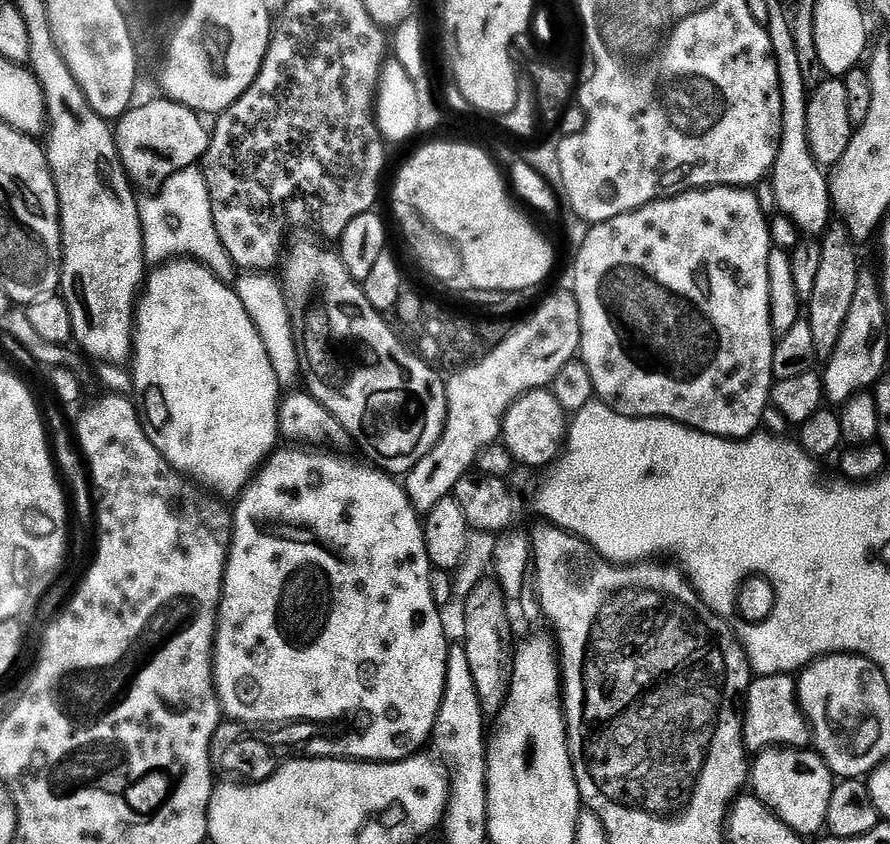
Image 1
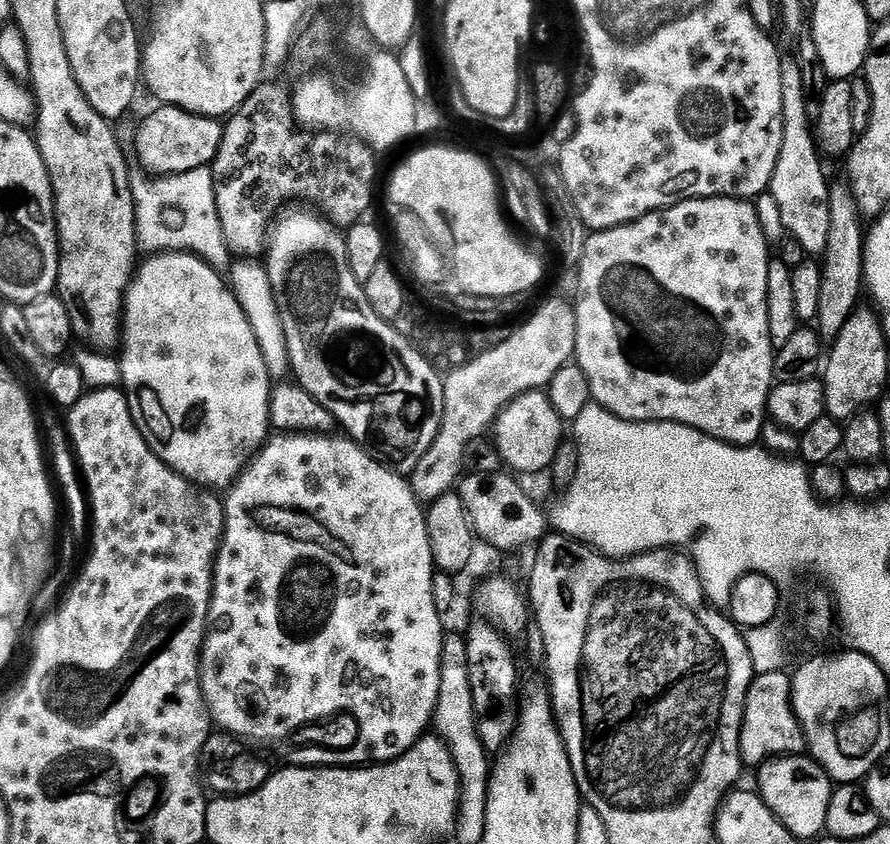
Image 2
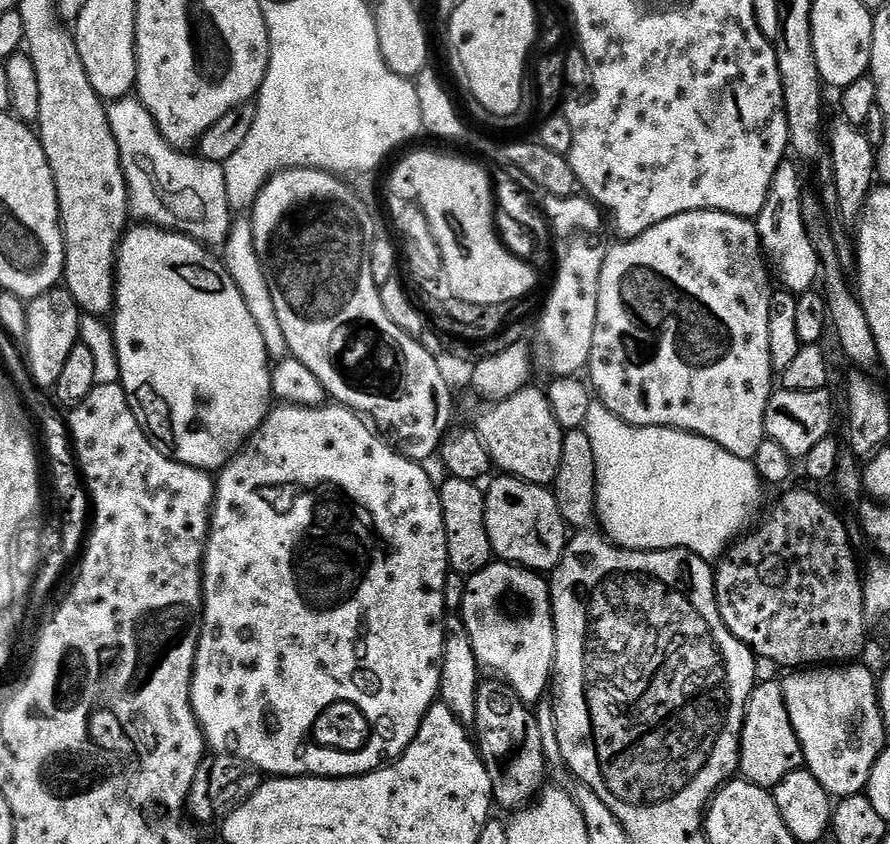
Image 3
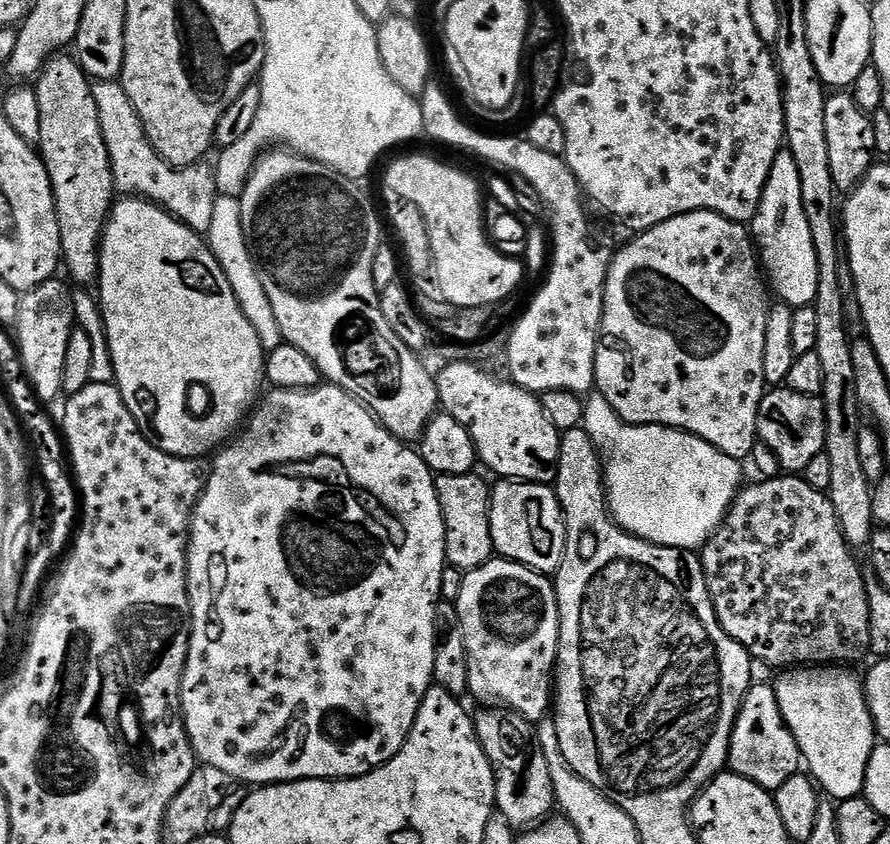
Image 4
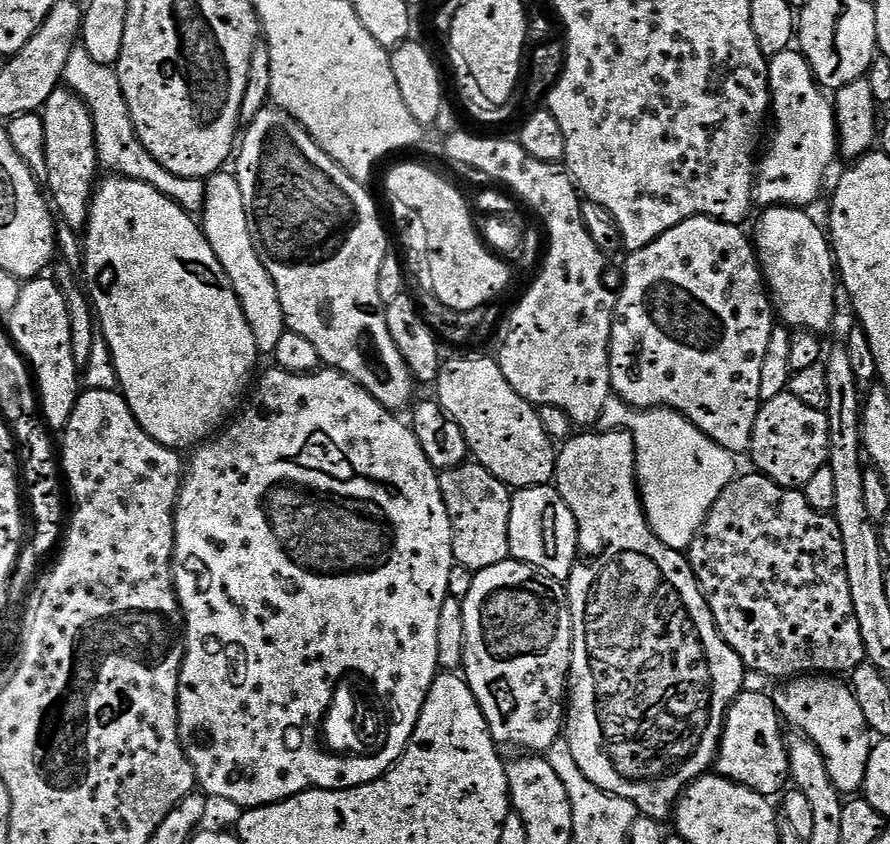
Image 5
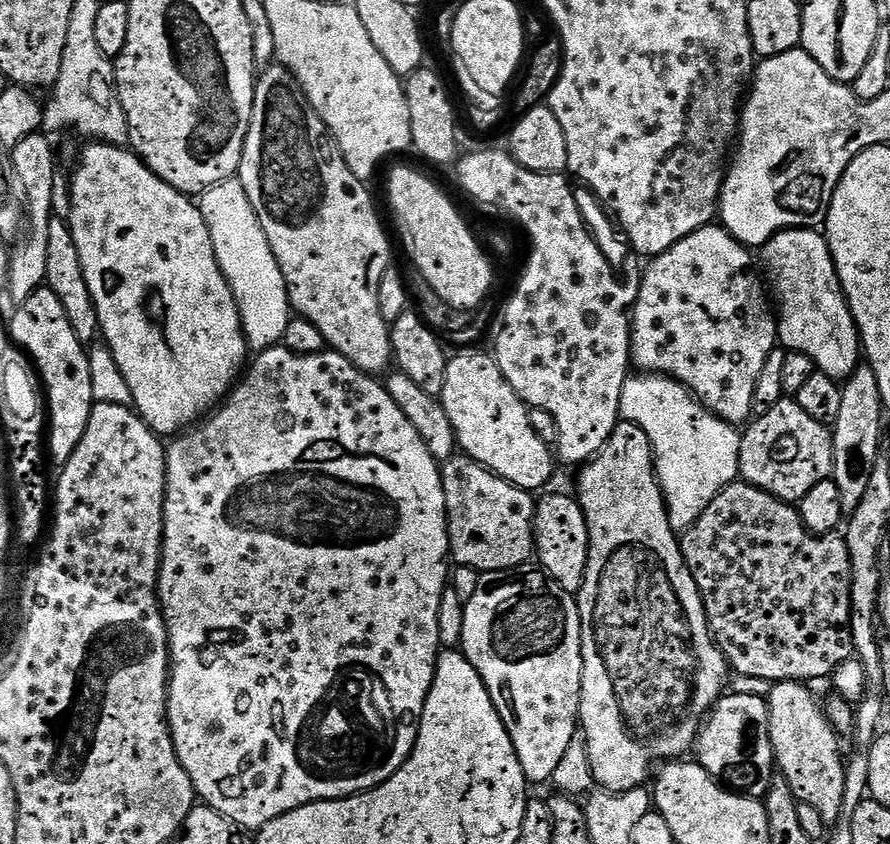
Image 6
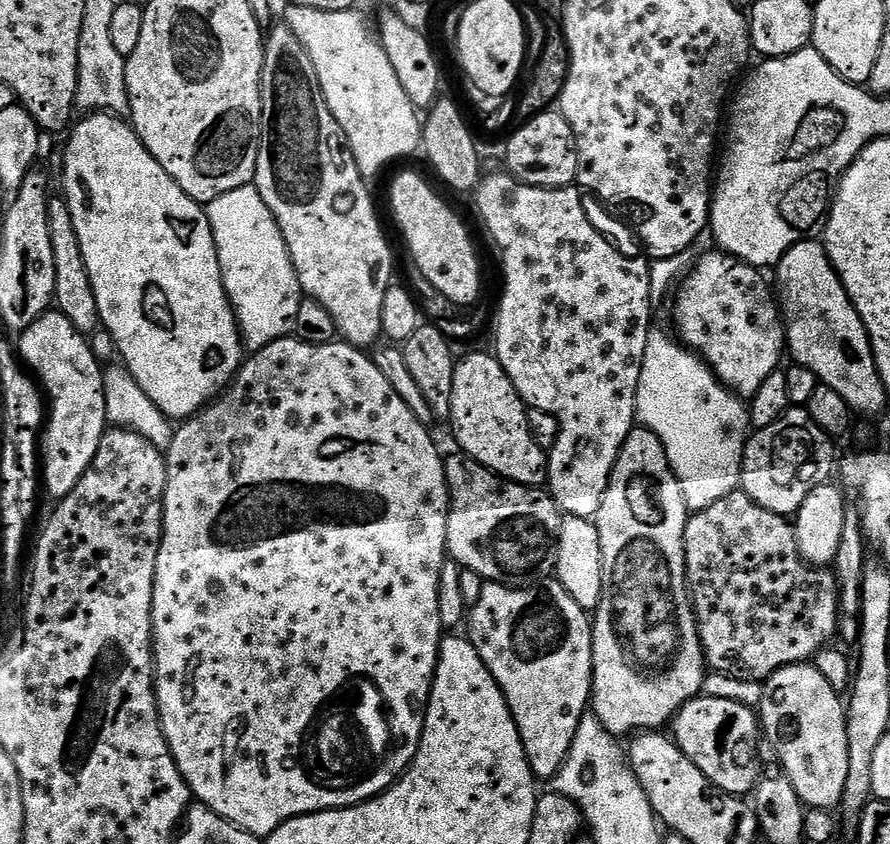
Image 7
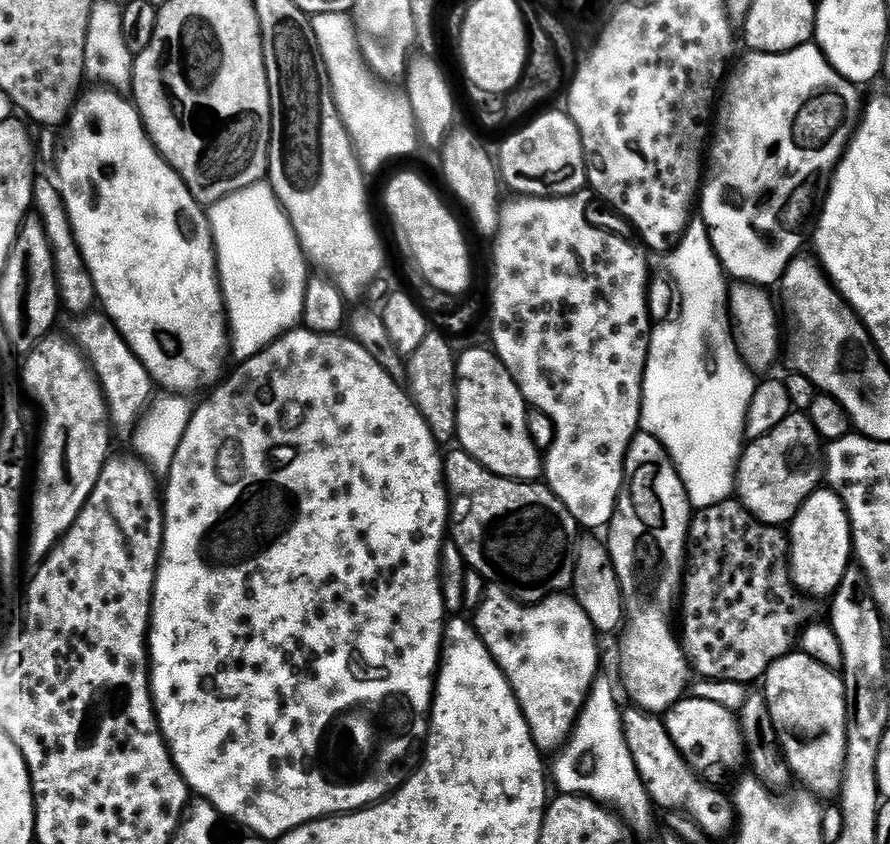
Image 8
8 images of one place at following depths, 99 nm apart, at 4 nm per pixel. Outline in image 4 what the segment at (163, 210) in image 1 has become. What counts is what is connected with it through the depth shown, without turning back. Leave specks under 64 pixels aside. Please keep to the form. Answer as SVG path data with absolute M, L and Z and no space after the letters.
M116 82L92 84L92 96L96 99L102 134L108 157L112 163L112 182L117 193L128 198L143 198L159 204L164 211L180 220L197 234L206 234L214 218L214 206L218 199L216 178L211 167L193 166L173 168L156 153L156 149L144 135L144 127L123 88Z

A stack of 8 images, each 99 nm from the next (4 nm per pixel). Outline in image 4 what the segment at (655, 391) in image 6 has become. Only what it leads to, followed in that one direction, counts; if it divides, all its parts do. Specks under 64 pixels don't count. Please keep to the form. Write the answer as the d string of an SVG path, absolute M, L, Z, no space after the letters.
M599 394L584 400L582 427L602 457L606 503L616 525L661 548L703 549L742 487L741 461L678 428L625 424Z

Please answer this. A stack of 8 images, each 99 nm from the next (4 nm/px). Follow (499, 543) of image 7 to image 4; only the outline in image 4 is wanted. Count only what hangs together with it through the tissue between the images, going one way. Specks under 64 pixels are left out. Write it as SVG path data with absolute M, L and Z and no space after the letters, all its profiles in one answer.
M436 476L436 493L442 506L442 518L446 530L446 561L461 572L473 572L493 559L494 549L488 535L488 502L490 488L476 477Z

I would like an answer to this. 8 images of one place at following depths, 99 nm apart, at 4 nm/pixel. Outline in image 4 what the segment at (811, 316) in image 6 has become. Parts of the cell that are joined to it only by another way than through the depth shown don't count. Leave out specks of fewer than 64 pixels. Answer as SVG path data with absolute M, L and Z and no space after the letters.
M781 150L774 158L774 166L768 175L756 217L750 222L750 232L754 237L754 247L762 265L763 275L767 283L776 291L780 300L789 304L789 309L807 308L816 303L819 284L819 256L815 252L814 239L811 238L810 224L807 221L806 210L803 209L802 188L800 186L799 170L795 160L788 150Z

